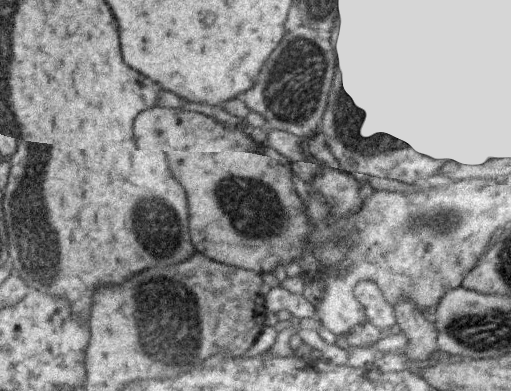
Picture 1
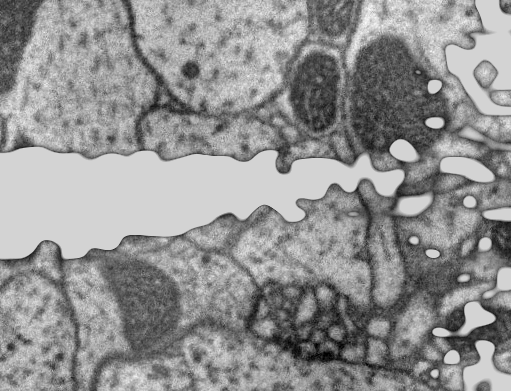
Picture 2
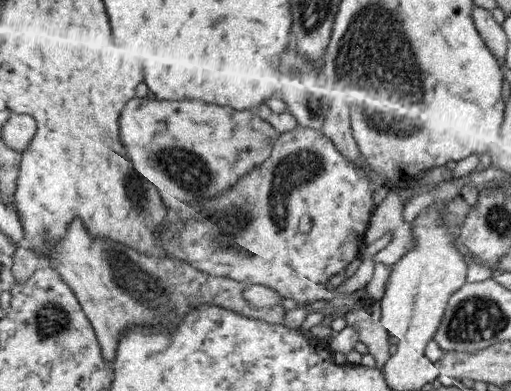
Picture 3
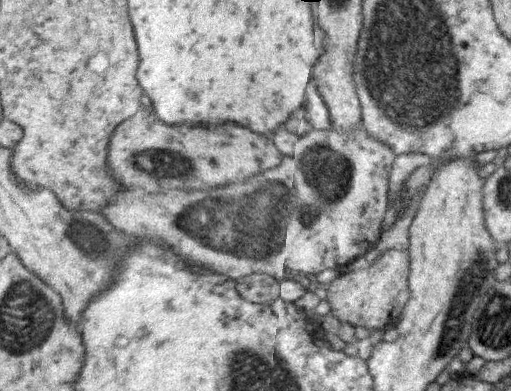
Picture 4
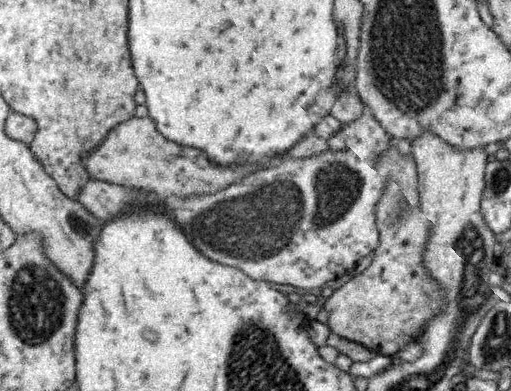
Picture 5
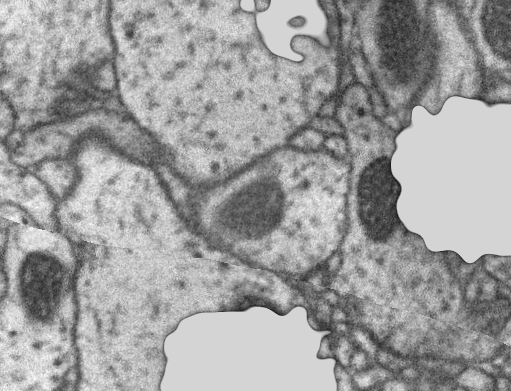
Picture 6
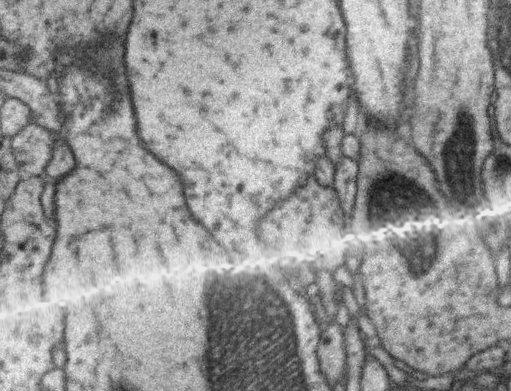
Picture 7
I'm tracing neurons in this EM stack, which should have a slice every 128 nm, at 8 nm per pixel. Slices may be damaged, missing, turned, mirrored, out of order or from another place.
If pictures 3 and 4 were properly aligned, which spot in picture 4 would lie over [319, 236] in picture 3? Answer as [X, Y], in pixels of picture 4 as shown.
[337, 229]

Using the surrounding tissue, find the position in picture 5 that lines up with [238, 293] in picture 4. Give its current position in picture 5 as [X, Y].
[237, 296]

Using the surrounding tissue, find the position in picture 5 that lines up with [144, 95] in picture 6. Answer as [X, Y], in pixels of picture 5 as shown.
[165, 107]

